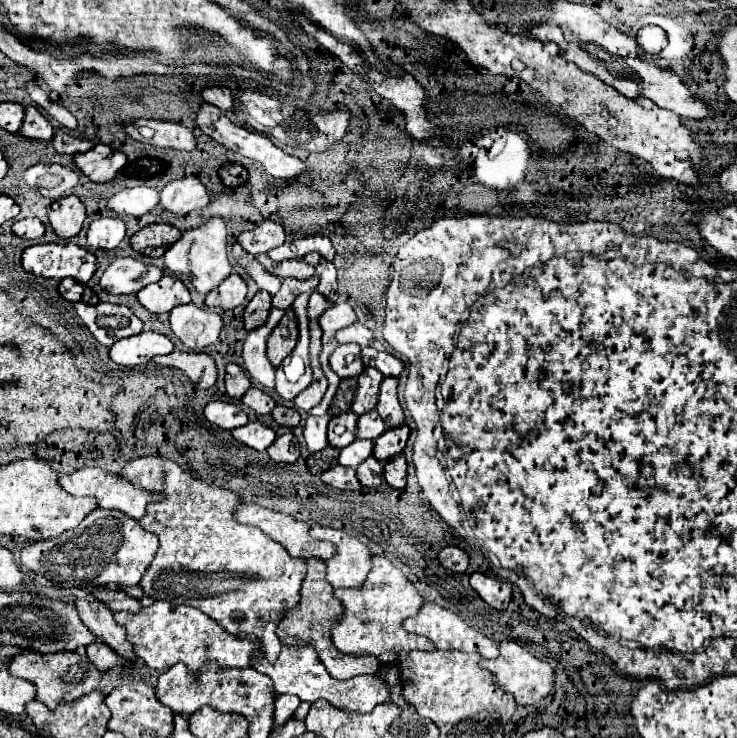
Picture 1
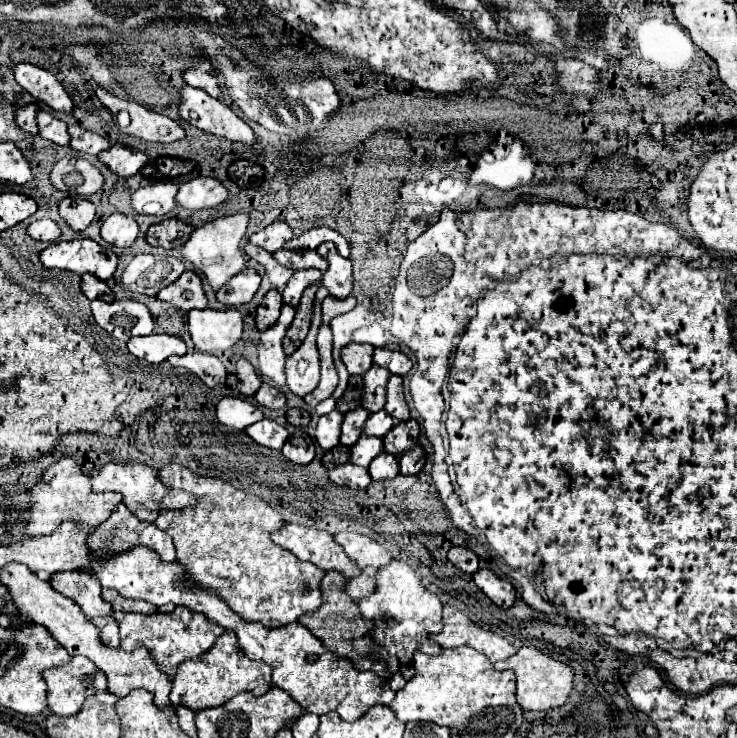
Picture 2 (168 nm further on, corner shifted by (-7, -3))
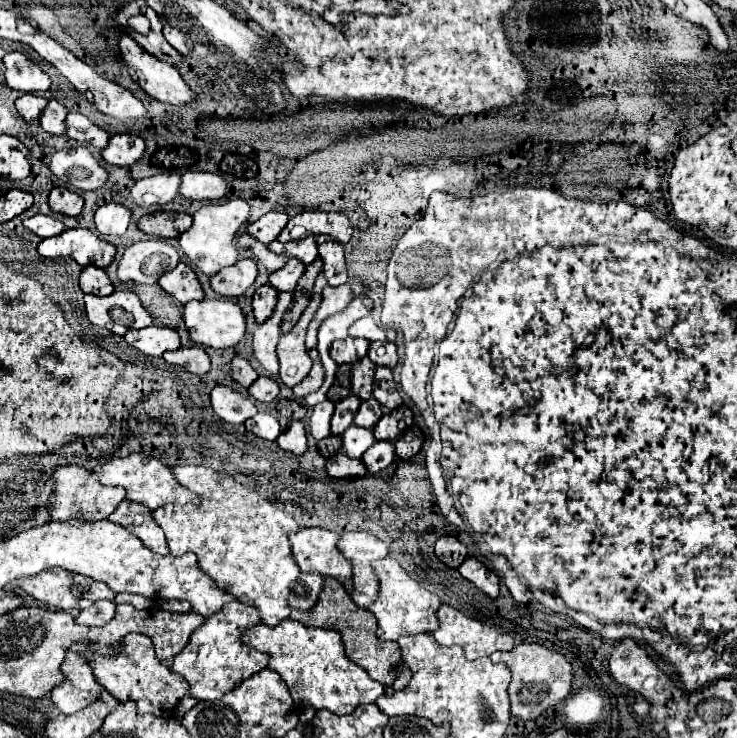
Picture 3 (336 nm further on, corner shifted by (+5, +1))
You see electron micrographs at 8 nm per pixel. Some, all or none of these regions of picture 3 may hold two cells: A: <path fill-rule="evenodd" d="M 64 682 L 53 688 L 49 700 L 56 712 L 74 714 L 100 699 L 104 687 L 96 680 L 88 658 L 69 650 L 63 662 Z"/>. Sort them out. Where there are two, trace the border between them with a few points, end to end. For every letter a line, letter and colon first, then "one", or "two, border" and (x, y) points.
A: one

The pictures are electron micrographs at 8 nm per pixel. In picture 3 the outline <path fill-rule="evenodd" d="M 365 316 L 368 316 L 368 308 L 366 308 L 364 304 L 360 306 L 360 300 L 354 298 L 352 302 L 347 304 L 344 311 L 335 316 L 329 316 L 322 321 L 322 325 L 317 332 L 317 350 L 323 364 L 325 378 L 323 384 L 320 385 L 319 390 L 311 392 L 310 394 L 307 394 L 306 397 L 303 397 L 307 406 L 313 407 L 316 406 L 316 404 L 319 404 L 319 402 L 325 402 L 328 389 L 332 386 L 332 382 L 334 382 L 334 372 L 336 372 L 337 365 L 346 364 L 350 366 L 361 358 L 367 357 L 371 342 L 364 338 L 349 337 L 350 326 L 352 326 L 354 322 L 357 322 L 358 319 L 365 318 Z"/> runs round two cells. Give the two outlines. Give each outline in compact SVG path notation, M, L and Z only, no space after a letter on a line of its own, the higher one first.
M354 298L352 302L347 304L344 311L335 316L329 316L322 321L322 325L317 332L317 350L323 364L325 378L319 390L303 397L307 406L313 407L319 402L325 402L328 389L334 382L334 372L336 372L337 363L329 354L330 345L335 340L349 337L350 326L357 322L358 319L365 318L365 316L368 316L368 308L364 304L360 306L360 300Z
M346 337L335 340L329 348L329 354L337 365L352 365L352 363L367 357L371 342L364 338Z

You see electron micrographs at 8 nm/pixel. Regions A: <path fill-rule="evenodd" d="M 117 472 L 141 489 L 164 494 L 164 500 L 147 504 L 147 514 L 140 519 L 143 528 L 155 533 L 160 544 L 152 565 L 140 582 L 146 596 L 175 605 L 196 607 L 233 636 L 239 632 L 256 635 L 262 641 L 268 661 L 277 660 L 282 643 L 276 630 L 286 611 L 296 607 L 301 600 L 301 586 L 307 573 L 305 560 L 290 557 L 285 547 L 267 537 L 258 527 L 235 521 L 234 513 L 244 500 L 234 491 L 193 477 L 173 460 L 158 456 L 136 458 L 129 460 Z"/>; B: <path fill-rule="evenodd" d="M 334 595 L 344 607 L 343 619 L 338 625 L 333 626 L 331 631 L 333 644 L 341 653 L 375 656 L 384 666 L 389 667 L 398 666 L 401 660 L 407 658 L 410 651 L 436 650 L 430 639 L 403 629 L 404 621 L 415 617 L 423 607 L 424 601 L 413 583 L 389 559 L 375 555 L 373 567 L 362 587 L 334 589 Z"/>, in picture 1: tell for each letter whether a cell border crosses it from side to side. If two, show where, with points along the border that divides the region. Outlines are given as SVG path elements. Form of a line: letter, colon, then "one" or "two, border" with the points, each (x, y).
A: one
B: one

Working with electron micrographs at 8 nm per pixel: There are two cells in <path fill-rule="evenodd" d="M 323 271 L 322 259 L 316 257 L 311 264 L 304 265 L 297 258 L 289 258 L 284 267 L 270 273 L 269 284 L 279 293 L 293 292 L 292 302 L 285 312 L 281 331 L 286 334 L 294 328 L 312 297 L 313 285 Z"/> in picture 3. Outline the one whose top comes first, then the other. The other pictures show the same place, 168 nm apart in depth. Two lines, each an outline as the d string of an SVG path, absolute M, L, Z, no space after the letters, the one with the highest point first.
M316 257L311 264L306 265L306 271L300 277L300 281L298 281L298 285L296 285L296 289L293 291L292 302L281 322L281 331L284 334L294 328L304 309L308 307L312 297L314 282L322 271L323 263L319 257Z
M289 258L284 267L270 273L269 284L279 293L293 292L306 271L306 265L297 258Z

